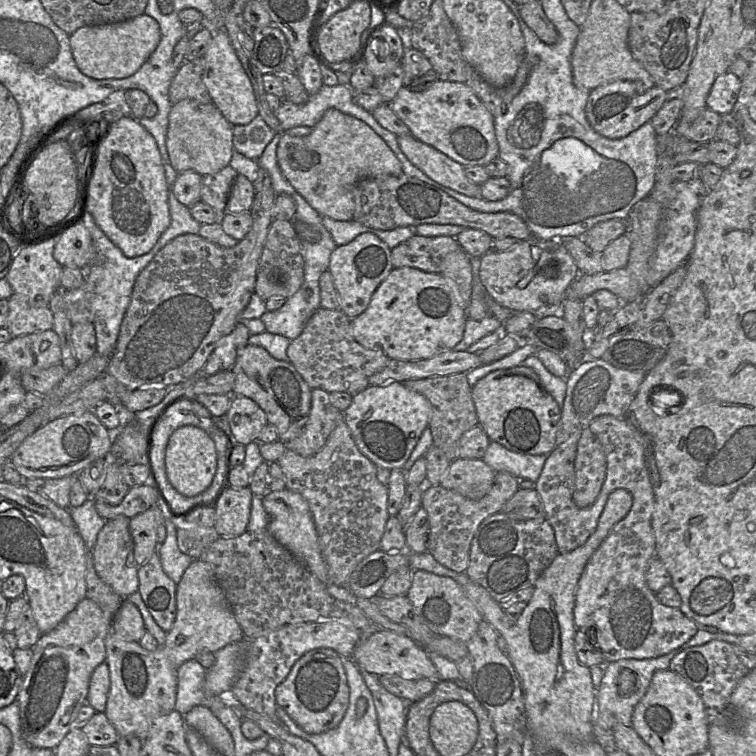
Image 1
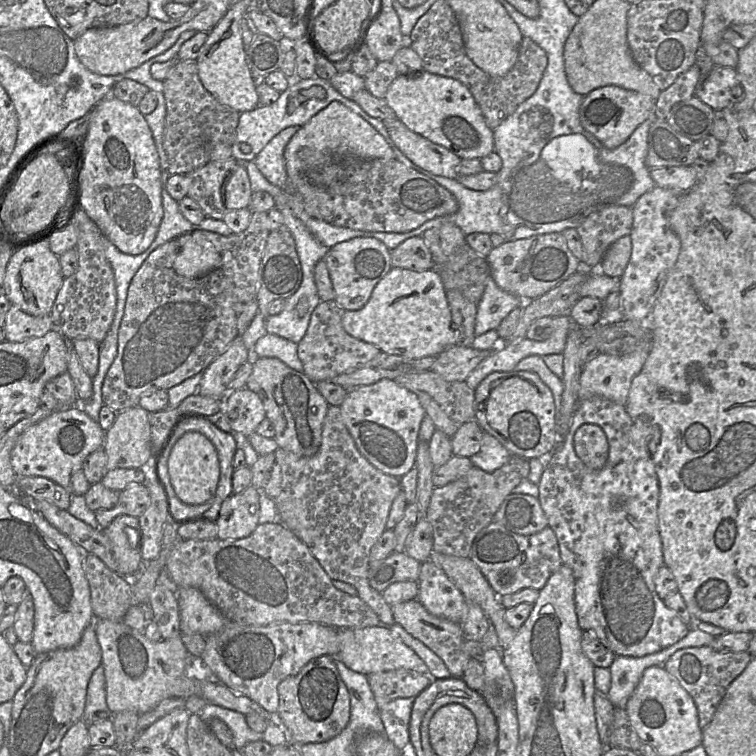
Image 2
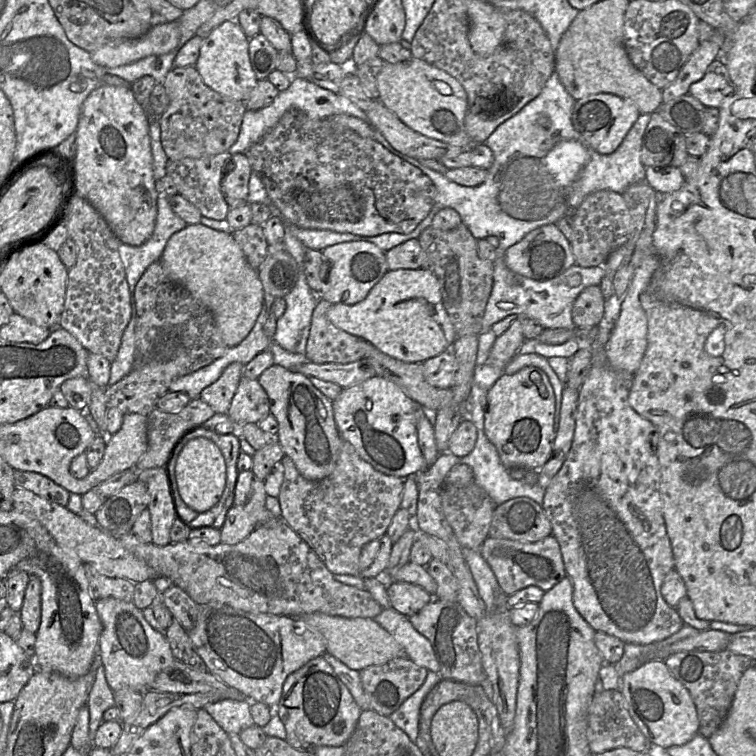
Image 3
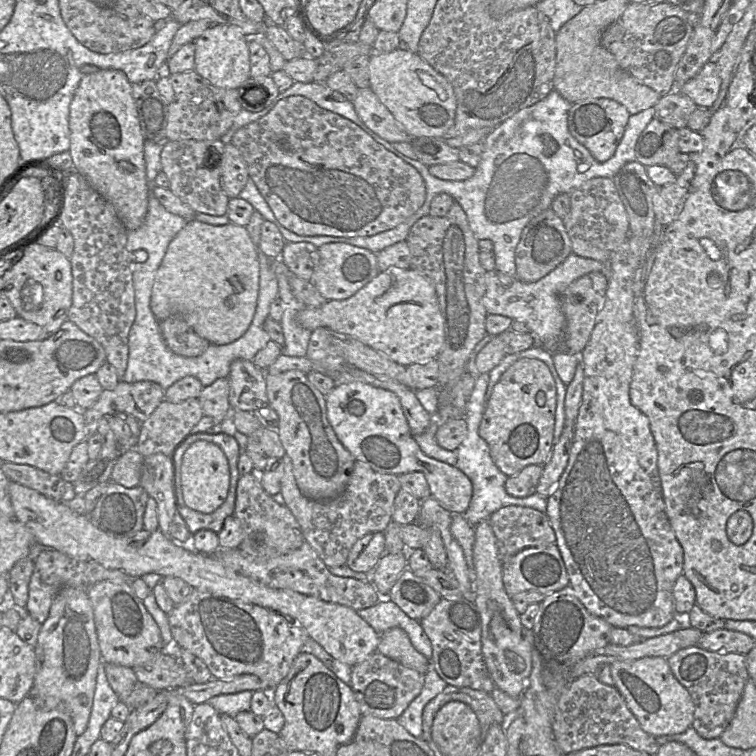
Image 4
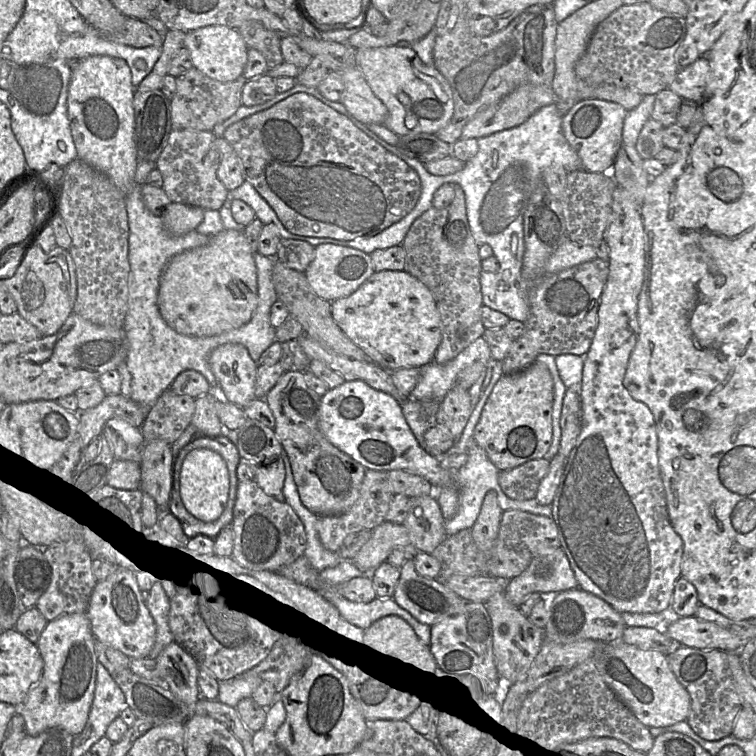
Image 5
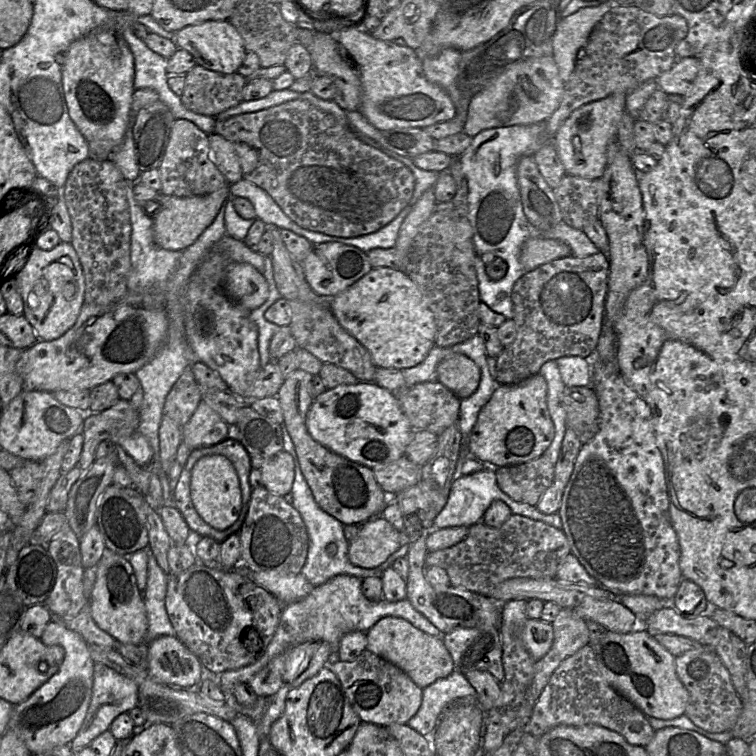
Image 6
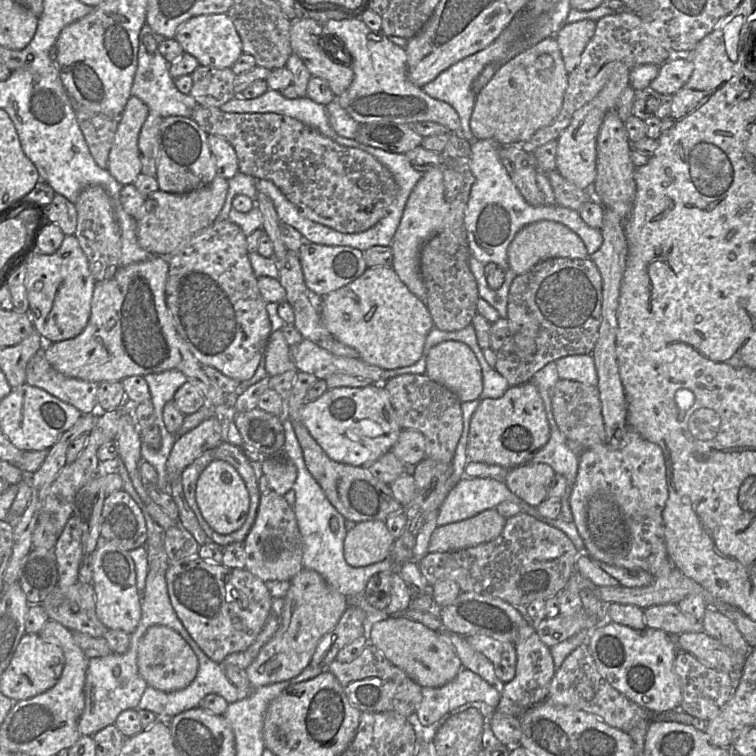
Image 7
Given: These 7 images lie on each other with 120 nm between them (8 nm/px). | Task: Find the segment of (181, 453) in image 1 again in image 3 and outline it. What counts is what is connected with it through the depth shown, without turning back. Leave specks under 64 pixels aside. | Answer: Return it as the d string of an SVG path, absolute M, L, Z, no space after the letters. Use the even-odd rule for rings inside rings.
M203 437L189 440L178 455L175 479L181 499L190 509L204 513L215 506L226 484L225 460L216 444Z

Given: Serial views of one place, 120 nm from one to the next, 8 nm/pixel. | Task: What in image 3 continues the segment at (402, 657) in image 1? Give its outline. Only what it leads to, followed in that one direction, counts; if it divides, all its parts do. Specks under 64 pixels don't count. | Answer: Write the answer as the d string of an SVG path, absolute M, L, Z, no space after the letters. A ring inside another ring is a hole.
M322 613L307 614L299 619L323 637L328 654L337 658L350 669L360 671L405 656L403 649L395 639L373 619L345 618Z

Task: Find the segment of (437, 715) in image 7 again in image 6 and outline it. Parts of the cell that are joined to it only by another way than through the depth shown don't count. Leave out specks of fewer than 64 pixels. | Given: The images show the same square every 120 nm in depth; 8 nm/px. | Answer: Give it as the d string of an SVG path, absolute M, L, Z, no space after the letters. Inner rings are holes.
M454 670L448 676L422 689L420 707L406 724L419 734L430 738L441 712L464 698L475 696L476 692L465 675Z

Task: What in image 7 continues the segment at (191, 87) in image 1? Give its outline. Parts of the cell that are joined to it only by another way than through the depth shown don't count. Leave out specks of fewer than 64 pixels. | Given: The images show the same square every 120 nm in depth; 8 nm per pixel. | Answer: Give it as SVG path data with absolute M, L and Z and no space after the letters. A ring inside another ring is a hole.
M199 65L192 73L189 93L198 105L219 108L235 97L233 81L236 74L231 68L217 69Z

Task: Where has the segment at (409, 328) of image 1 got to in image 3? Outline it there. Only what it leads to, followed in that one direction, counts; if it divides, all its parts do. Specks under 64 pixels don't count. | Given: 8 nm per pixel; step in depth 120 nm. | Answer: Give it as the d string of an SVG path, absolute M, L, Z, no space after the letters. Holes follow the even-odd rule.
M423 268L388 270L362 301L354 305L332 304L327 318L337 328L407 363L423 363L451 350L456 339L453 324L442 303L440 284L430 271Z

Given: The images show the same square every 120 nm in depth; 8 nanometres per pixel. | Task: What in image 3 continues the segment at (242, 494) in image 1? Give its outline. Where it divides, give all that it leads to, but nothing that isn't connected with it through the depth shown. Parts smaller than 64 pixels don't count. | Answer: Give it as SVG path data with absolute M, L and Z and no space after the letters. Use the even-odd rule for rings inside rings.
M254 479L246 504L233 505L228 510L220 531L222 543L235 545L246 539L262 522L269 520L272 515L265 508L267 496L264 481Z

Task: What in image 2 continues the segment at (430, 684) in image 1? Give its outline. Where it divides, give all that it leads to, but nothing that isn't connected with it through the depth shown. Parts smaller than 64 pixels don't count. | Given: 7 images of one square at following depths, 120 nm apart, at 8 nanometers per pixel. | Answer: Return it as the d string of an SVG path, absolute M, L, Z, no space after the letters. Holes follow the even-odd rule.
M406 669L372 673L367 678L378 708L397 698L415 698L432 681L429 674Z

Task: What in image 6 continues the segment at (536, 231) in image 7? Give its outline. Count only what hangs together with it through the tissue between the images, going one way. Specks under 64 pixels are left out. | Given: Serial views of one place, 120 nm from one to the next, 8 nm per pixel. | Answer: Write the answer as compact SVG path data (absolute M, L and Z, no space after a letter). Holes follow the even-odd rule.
M537 236L528 238L520 251L520 262L526 271L552 260L571 255L570 247L561 240Z

